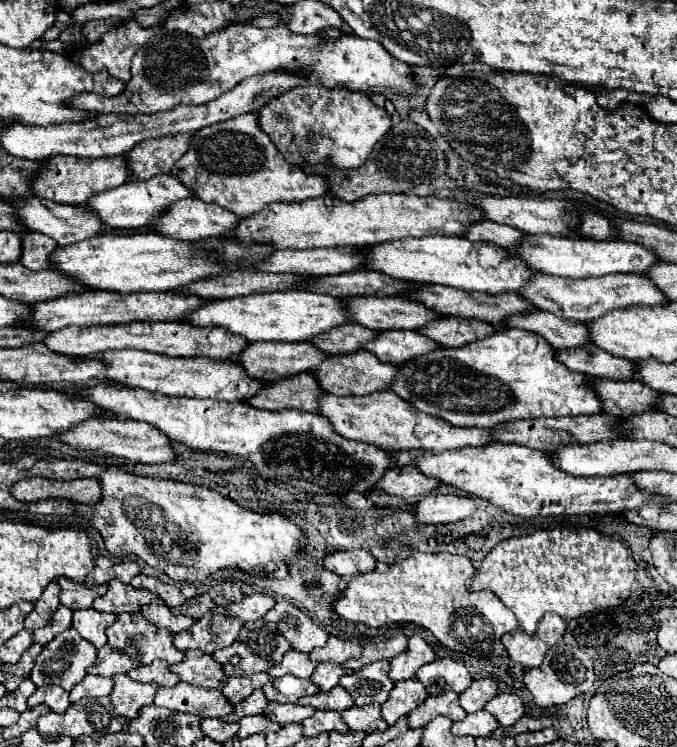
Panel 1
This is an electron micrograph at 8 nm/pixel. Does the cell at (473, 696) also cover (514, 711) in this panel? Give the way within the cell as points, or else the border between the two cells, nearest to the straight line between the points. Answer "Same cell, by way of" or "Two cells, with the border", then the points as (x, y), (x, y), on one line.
Two cells, with the border (484, 709), (485, 704), (487, 704), (489, 700), (495, 698), (495, 696), (497, 696), (497, 694), (500, 692)

